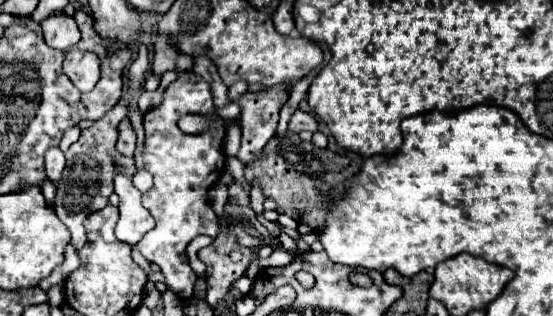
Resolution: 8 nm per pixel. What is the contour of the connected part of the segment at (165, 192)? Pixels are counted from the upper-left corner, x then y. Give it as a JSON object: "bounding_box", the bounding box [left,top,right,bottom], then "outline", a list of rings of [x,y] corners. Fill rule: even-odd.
{"bounding_box":[138,73,226,299],"outline":[[[196,73],[180,75],[164,91],[162,103],[144,115],[144,167],[154,175],[154,187],[142,195],[144,207],[150,209],[156,219],[156,227],[148,231],[138,243],[138,251],[152,263],[160,267],[166,277],[166,285],[182,299],[192,297],[192,285],[196,273],[186,261],[186,245],[196,235],[216,237],[218,217],[208,203],[208,189],[222,177],[226,169],[224,161],[224,121],[214,115],[214,103],[210,95],[210,85]],[[200,113],[218,119],[214,127],[202,135],[186,135],[178,129],[176,121],[182,115]]]}

